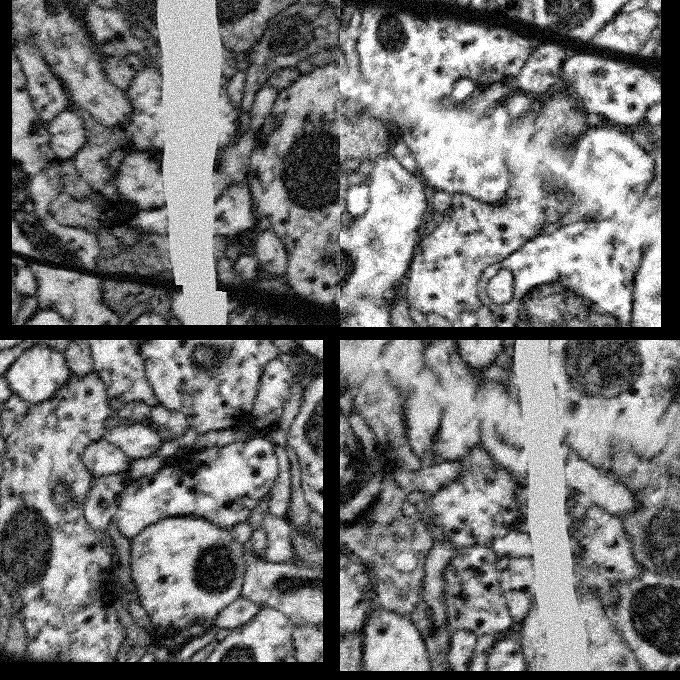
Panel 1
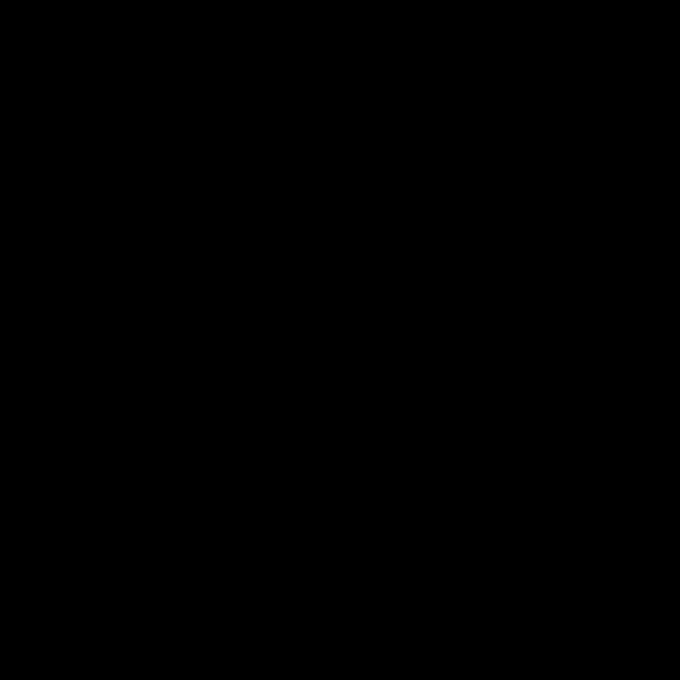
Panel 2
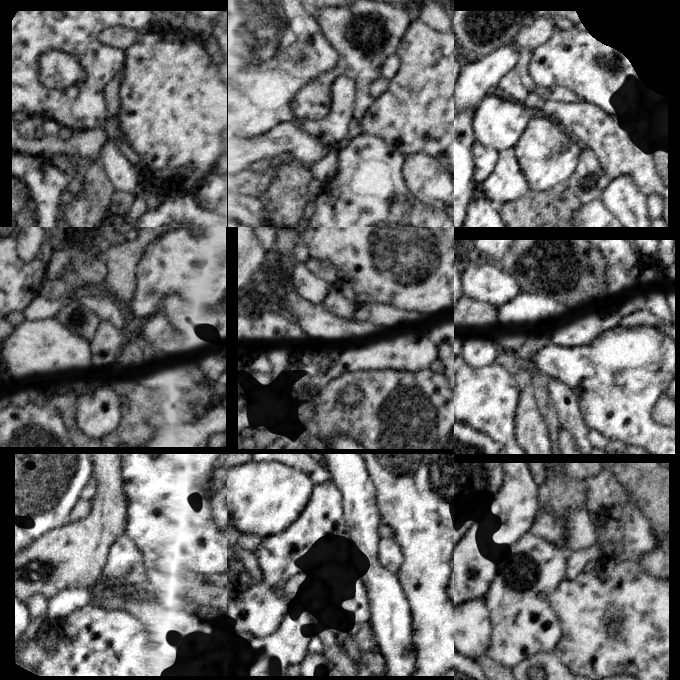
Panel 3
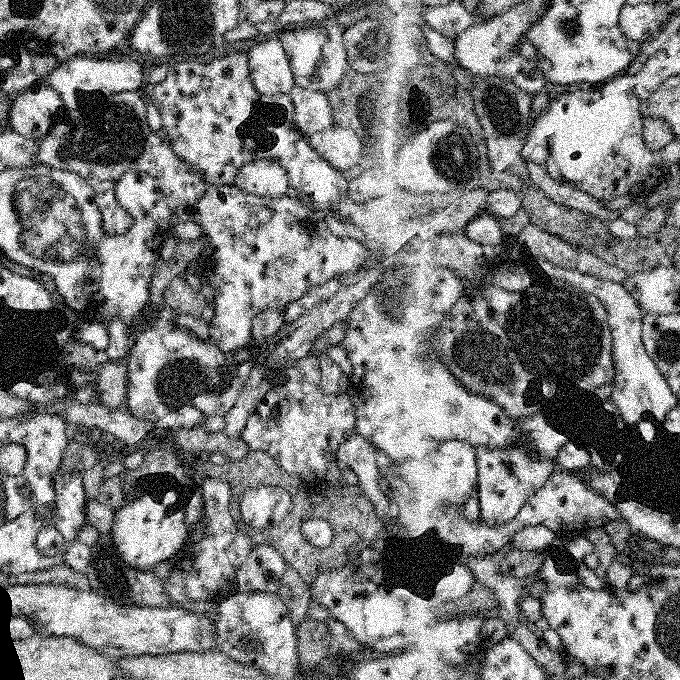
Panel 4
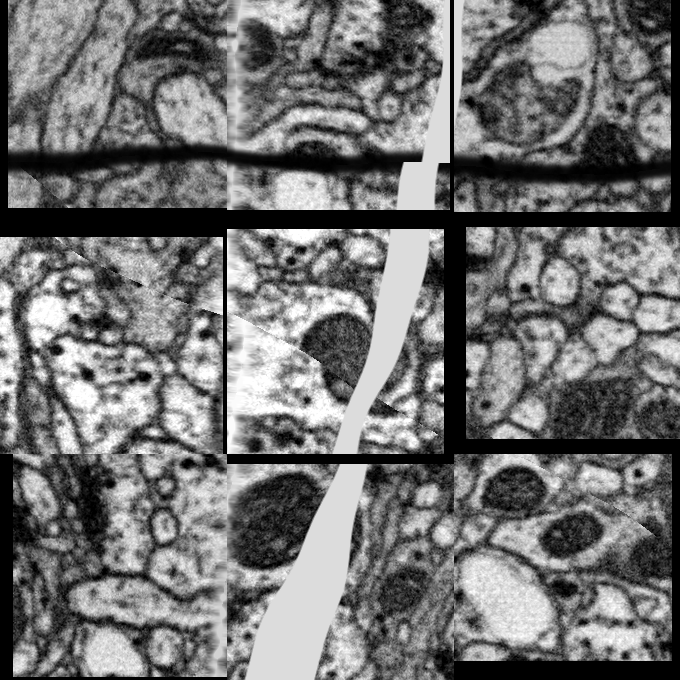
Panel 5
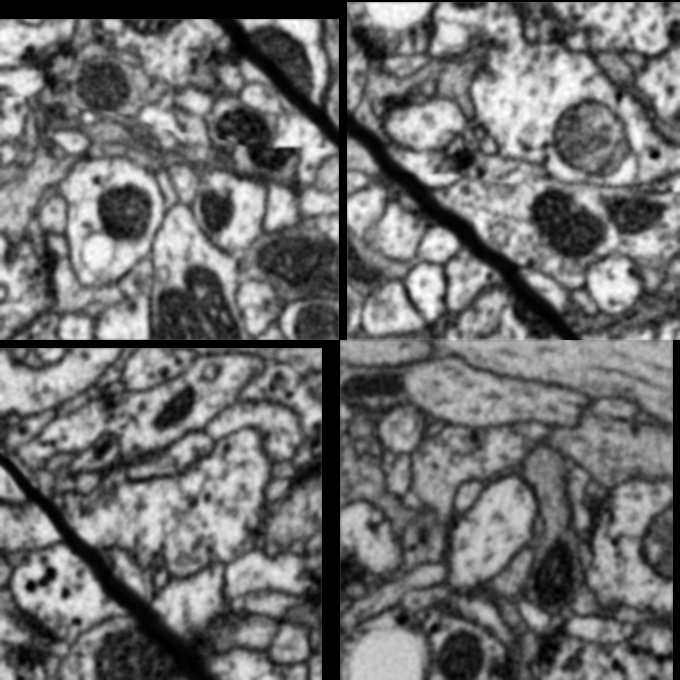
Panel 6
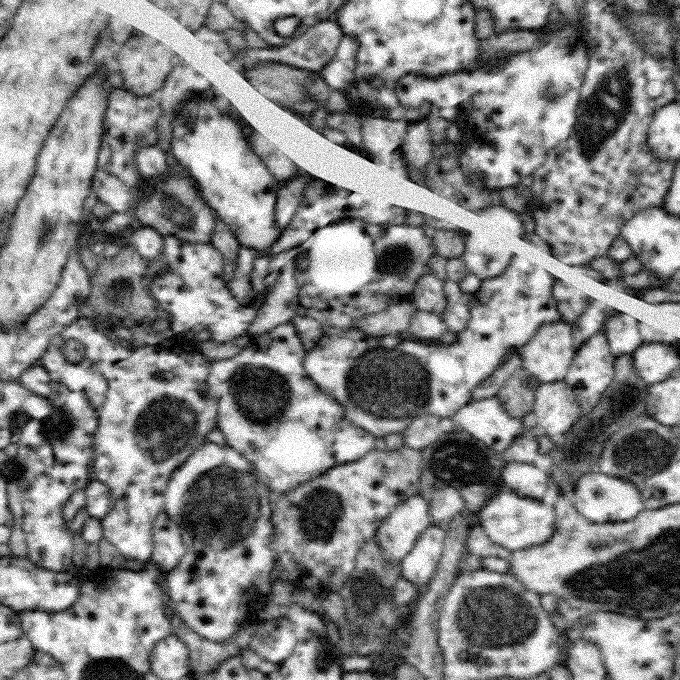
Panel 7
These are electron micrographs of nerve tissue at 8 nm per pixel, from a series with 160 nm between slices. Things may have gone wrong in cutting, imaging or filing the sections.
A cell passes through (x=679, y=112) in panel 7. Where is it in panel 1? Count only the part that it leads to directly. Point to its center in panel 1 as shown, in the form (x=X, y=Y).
(x=503, y=659)

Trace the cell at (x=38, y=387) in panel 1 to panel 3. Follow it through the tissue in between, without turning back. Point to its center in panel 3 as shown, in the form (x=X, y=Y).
(x=469, y=627)

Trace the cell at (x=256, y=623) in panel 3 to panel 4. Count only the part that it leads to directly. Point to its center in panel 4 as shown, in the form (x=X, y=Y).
(x=507, y=476)

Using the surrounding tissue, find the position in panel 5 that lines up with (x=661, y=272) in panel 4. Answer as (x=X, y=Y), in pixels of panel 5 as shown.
(x=356, y=658)

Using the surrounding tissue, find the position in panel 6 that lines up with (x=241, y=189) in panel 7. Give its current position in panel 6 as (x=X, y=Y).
(x=472, y=570)

